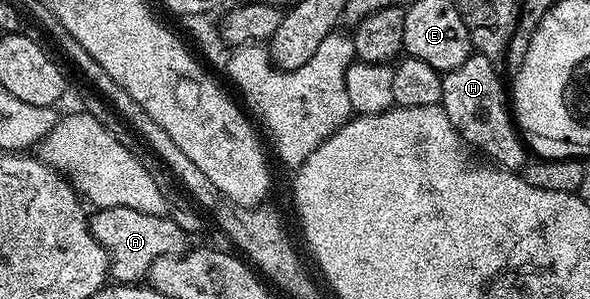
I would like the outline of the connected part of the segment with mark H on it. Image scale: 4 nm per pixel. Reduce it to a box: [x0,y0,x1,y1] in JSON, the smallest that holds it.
[440,53,526,172]

